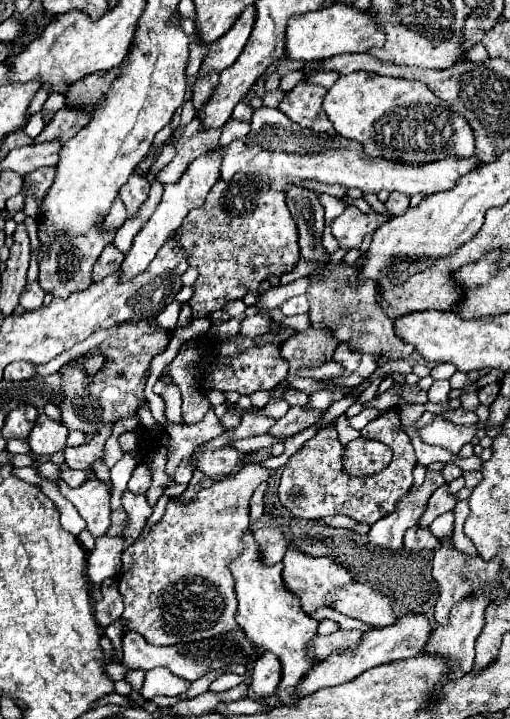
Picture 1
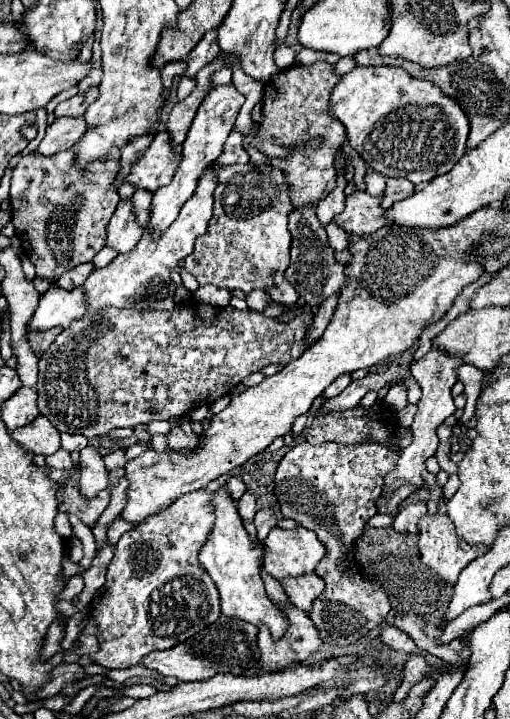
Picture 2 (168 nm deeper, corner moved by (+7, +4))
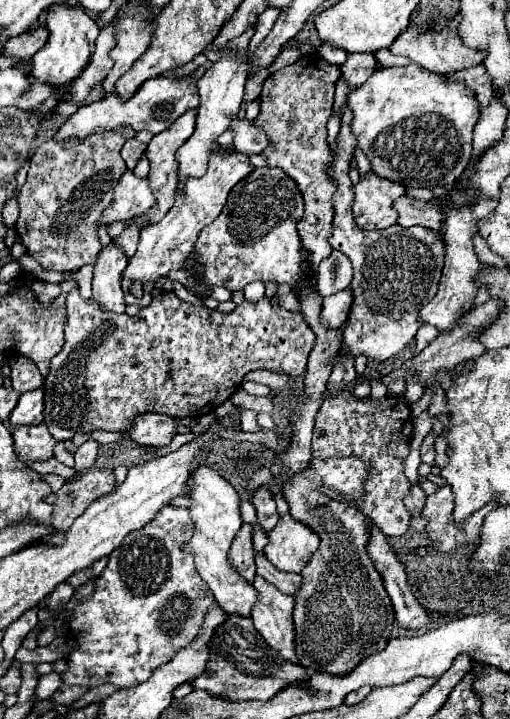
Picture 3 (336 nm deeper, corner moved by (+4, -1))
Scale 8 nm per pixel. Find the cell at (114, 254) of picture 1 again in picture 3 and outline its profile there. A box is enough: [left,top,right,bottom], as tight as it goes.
[44,288,316,440]

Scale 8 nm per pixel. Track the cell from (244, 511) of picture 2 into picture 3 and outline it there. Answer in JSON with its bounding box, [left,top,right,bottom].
[230,524,256,582]

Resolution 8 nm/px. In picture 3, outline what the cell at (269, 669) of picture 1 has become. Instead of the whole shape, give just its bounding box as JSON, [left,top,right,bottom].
[252,576,298,662]

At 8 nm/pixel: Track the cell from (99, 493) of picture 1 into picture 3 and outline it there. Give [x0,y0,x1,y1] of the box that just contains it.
[74,440,98,472]

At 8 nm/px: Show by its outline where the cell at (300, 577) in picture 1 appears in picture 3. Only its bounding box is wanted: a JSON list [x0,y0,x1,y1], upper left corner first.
[264,514,320,572]

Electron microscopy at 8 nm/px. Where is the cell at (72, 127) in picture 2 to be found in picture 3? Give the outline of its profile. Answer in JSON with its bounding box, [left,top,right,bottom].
[54,78,198,142]

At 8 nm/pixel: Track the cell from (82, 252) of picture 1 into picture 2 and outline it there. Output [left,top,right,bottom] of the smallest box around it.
[11,148,121,279]

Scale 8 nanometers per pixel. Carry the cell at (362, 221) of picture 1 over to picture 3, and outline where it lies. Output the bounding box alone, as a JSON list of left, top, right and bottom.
[352,174,406,230]

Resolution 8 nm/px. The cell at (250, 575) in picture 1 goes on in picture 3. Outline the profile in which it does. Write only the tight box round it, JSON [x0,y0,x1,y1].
[184,466,258,616]

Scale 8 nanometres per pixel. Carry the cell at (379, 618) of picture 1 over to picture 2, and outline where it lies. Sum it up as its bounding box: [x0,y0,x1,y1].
[281,573,325,611]

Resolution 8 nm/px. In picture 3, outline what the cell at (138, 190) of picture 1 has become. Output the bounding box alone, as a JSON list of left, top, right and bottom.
[92,240,128,312]

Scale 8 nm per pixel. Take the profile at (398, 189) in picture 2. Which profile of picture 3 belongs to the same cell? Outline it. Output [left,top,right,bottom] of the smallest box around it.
[394,196,442,230]

